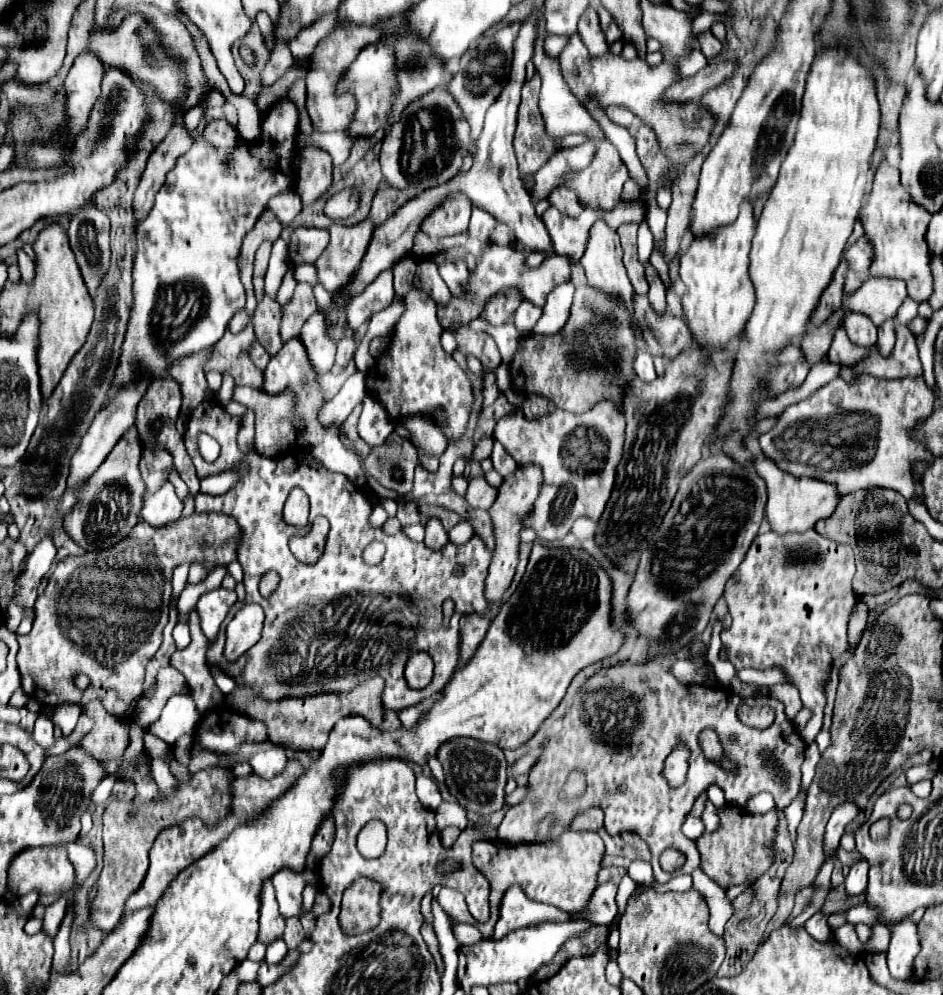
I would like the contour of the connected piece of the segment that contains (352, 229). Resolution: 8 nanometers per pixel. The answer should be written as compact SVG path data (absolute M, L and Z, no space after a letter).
M367 216L363 222L353 224L353 226L341 226L341 224L333 224L329 228L331 232L331 242L325 248L325 252L319 256L319 260L315 262L317 270L319 270L319 282L329 290L329 292L339 292L341 288L349 286L355 278L355 270L359 270L361 262L363 262L363 254L367 252L367 246L371 242L371 234L375 230L375 222L371 216Z

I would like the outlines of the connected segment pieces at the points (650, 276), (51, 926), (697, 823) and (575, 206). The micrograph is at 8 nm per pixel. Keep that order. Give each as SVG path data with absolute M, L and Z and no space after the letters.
M647 262L645 264L645 274L647 274L647 280L649 280L649 302L655 306L655 310L657 312L663 312L663 308L665 308L665 284L663 284L663 280L661 280L661 276L659 276L659 272Z
M63 894L55 904L47 906L45 908L45 918L43 918L43 932L47 932L51 938L55 938L63 918L65 918L65 912L67 912L67 898L69 894Z
M689 814L689 816L685 818L685 822L683 822L681 830L683 830L683 834L685 834L687 838L691 838L691 840L697 840L697 838L703 834L705 826L703 826L701 818L695 818L695 816L691 816L691 814Z
M569 188L553 190L553 192L549 194L549 202L551 202L555 208L559 208L563 214L571 216L571 218L577 218L577 216L583 212L583 208L581 208L575 192L569 190Z

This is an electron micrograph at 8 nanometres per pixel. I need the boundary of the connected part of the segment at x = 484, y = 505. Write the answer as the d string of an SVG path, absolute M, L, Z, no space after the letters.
M475 478L469 482L465 498L473 508L489 510L497 498L497 488L493 488L485 478Z

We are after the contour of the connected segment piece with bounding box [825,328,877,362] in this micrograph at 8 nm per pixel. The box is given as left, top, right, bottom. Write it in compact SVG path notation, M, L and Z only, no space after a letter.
M839 328L833 336L833 342L831 342L831 348L829 348L825 360L827 362L855 362L855 360L861 360L863 356L871 354L873 350L877 350L877 346L869 346L869 348L853 346L853 342L847 340L845 330Z

